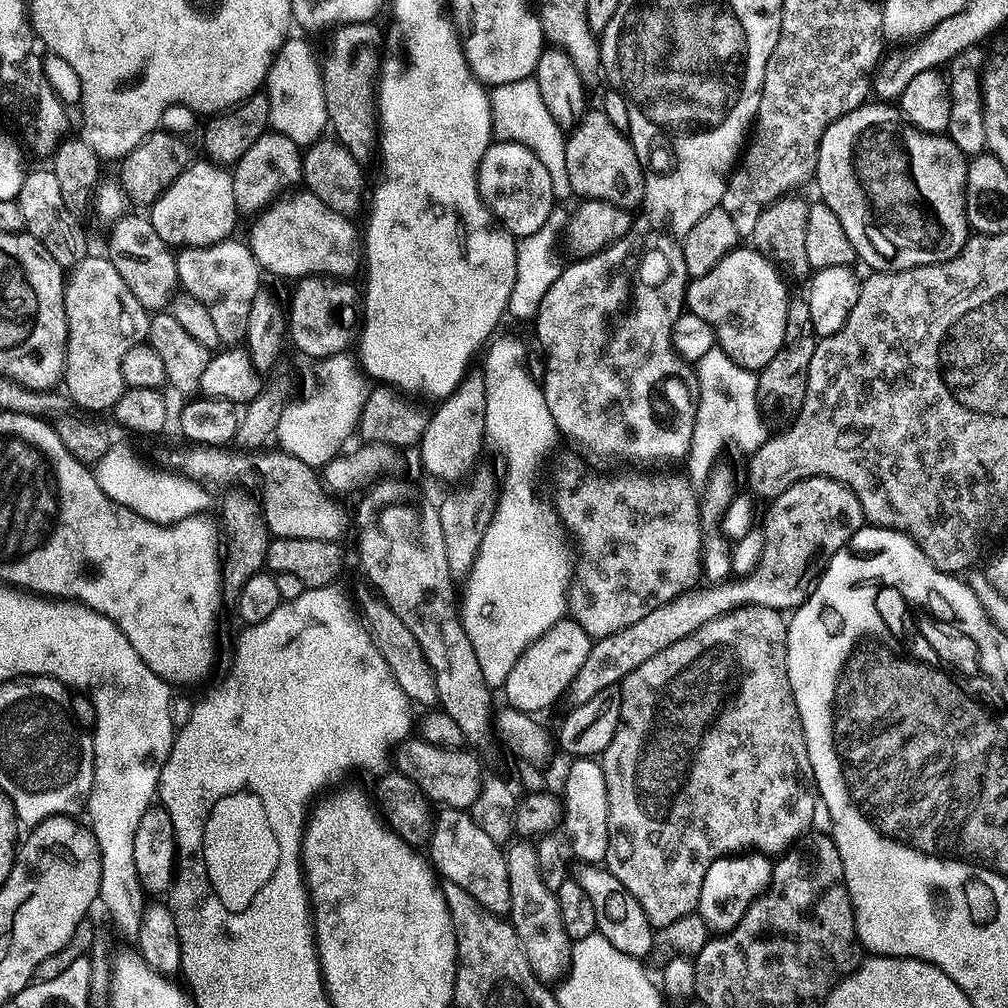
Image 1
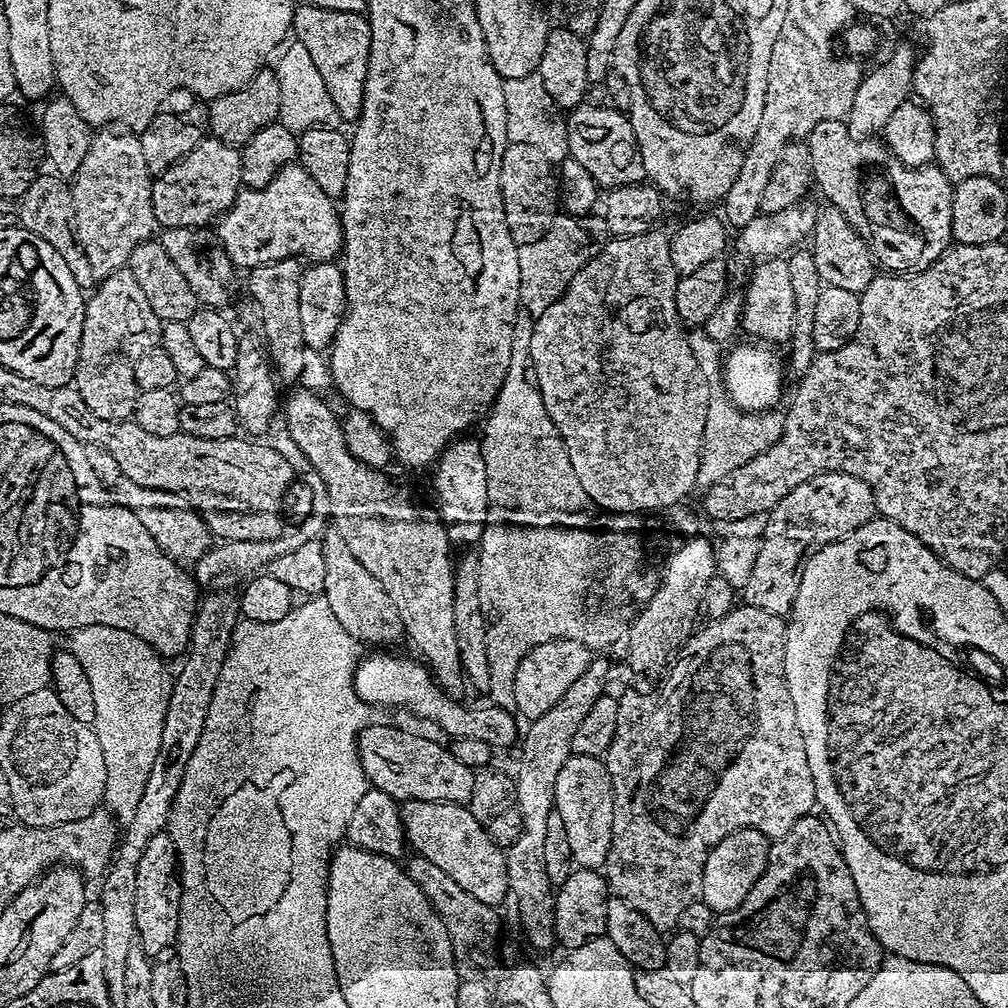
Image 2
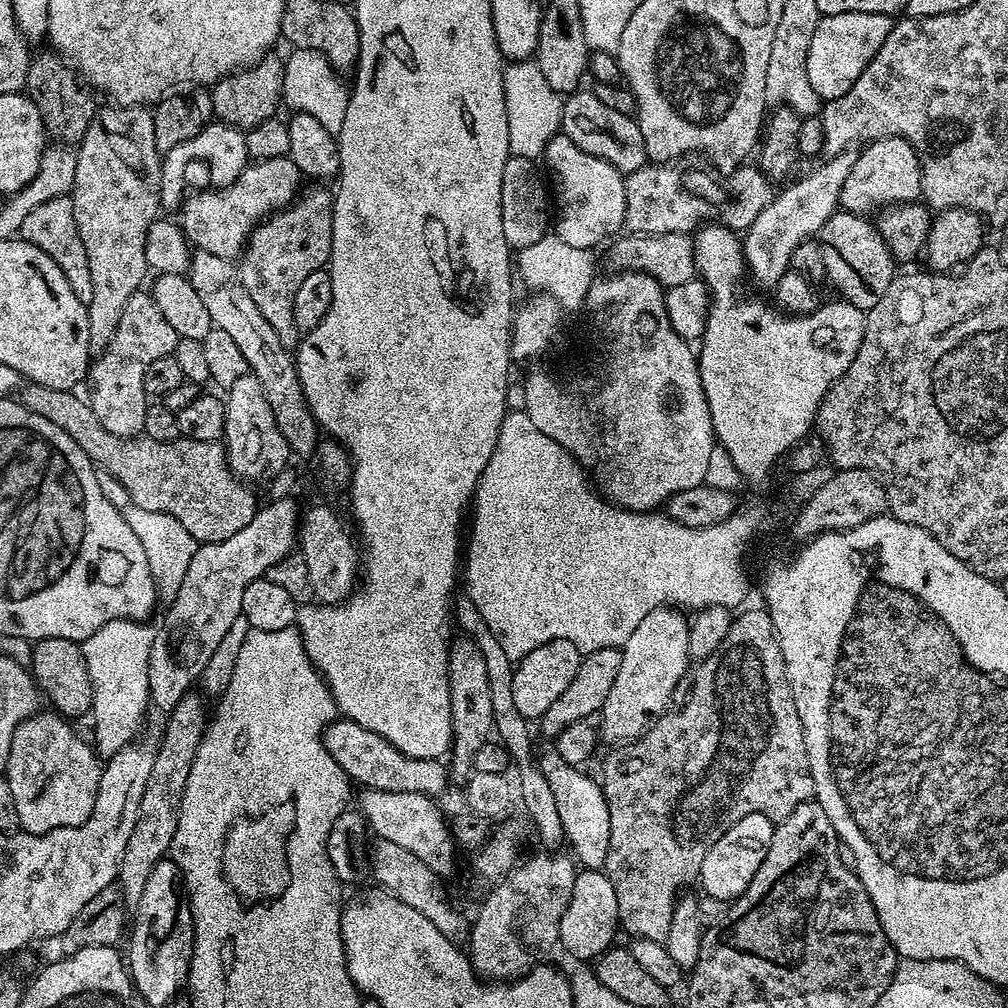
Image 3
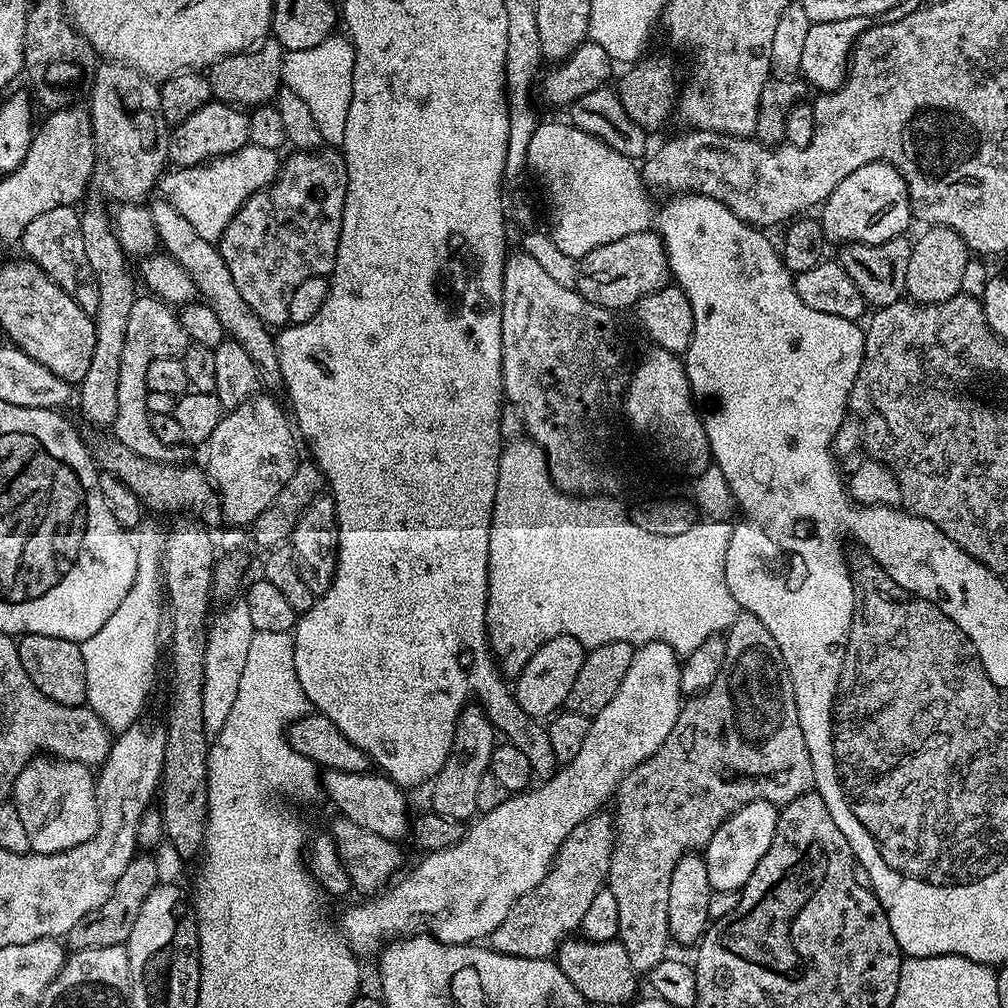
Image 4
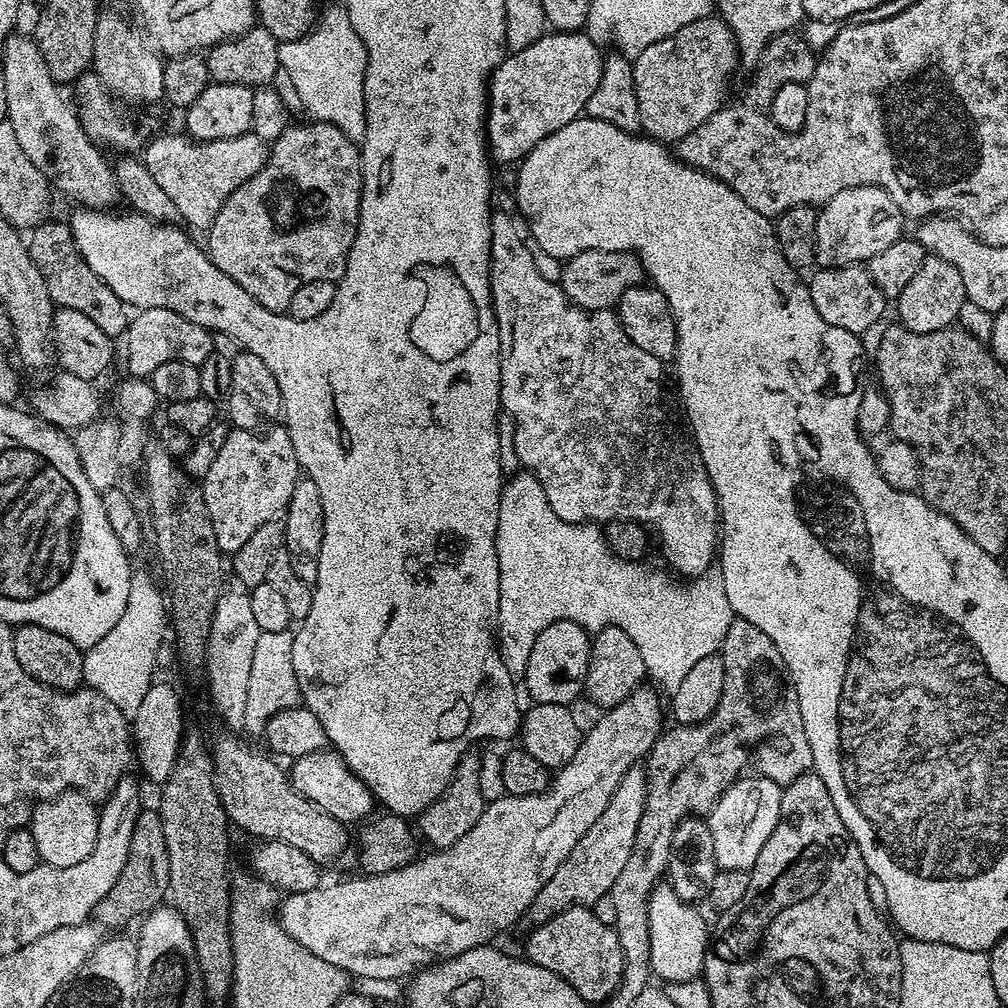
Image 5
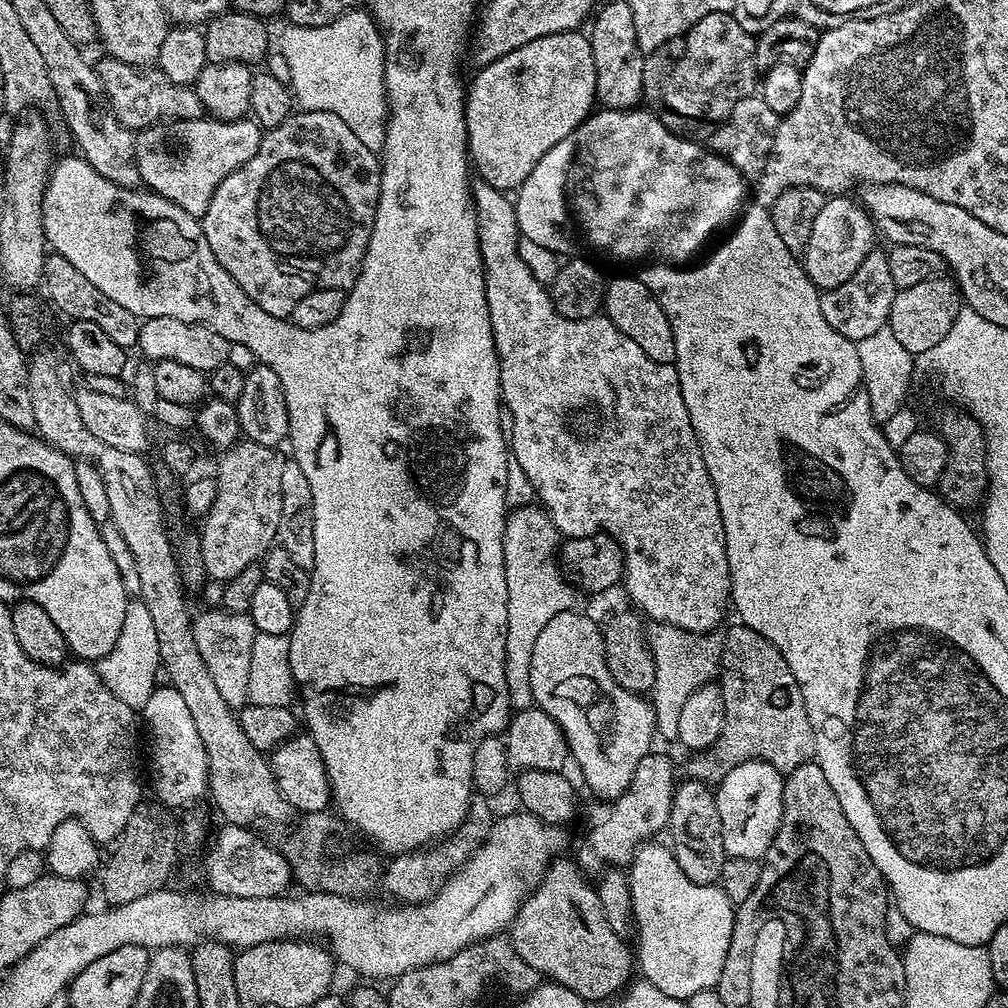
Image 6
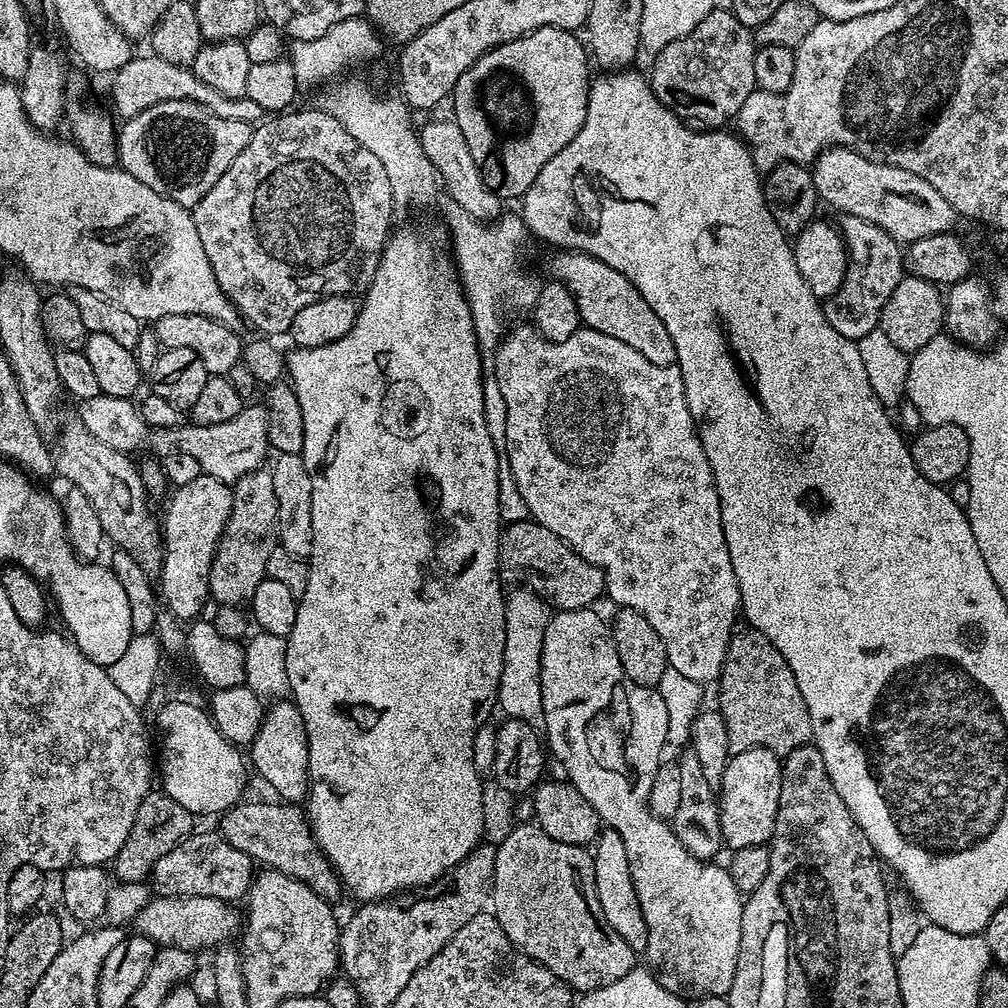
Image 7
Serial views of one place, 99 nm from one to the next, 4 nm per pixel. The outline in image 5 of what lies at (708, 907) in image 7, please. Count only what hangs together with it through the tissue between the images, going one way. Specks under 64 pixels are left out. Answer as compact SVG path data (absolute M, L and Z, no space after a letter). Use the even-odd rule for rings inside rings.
M563 620L554 622L538 634L534 650L530 650L530 662L522 677L522 684L528 687L531 698L538 704L566 704L581 699L584 679L592 653L592 642L588 629L578 626L578 622ZM661 882L656 885L650 894L648 903L648 917L650 918L650 962L652 963L652 975L657 981L677 984L683 980L697 979L703 973L704 959L710 947L710 932L708 936L708 924L700 917L699 907L693 906L687 900L680 900L678 894L674 894L671 884Z

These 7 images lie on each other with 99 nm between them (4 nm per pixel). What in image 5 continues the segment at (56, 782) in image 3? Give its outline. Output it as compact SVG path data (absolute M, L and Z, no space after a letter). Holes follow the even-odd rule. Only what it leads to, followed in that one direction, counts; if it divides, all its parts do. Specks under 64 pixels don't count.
M69 790L53 800L41 800L33 807L30 829L43 863L55 868L78 866L96 848L100 817L98 808L80 790Z

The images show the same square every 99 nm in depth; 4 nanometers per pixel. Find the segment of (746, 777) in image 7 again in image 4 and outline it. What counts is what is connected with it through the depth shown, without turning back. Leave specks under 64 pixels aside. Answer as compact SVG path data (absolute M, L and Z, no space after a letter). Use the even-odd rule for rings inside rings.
M755 800L742 806L710 838L702 855L706 862L706 874L710 874L710 886L718 892L739 892L754 874L754 866L762 862L762 854L770 850L770 842L776 829L777 805L765 800Z

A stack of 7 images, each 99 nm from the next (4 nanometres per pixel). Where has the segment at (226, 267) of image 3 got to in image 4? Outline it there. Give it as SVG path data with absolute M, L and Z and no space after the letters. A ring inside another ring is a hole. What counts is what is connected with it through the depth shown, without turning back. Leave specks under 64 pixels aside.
M156 198L156 201L151 201L150 207L163 251L173 256L188 271L190 278L196 284L199 295L208 296L206 304L214 310L218 321L222 322L225 333L231 339L237 340L246 350L246 354L250 354L250 358L254 358L254 366L260 371L263 387L279 389L282 381L273 333L268 333L271 332L269 325L263 324L252 313L250 306L242 302L242 294L238 294L238 286L234 286L230 278L230 270L226 270L226 262L222 258L219 247L213 241L201 238L194 231L194 226L190 226L190 222L186 222L186 218L182 218L182 214L174 210L169 200Z

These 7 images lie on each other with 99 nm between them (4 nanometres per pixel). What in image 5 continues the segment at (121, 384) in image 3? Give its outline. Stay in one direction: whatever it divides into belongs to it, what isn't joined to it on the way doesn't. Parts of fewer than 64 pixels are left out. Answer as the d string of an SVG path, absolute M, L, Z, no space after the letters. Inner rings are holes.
M145 308L137 311L129 319L128 331L122 340L124 356L128 359L127 375L132 378L150 378L154 374L154 370L158 370L158 366L162 366L162 362L174 362L175 360L199 366L207 356L213 355L212 335L213 333L209 332L207 328L198 326L198 322L190 322L190 318L182 318L182 314L174 314L174 310Z

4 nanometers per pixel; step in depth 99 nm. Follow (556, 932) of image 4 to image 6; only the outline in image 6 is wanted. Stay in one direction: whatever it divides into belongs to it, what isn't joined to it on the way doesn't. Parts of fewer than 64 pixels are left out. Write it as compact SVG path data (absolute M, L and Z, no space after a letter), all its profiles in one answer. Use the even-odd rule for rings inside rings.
M659 750L646 753L642 762L638 762L638 770L634 770L632 784L618 799L611 801L609 808L612 809L605 814L604 821L589 830L578 855L580 871L600 874L609 866L631 865L632 855L639 850L640 845L655 837L652 836L655 832L663 833L667 829L673 791L671 758L663 756Z

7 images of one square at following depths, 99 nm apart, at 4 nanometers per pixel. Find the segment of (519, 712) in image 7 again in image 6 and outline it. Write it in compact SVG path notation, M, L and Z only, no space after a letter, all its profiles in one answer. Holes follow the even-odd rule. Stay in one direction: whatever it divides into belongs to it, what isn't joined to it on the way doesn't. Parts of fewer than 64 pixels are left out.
M529 506L527 508L513 508L510 515L504 521L504 565L506 566L506 594L508 595L508 613L506 614L506 686L510 694L510 702L513 709L519 710L529 707L533 703L532 691L530 690L530 654L534 654L534 642L538 638L538 633L542 631L542 626L554 618L554 614L562 614L573 607L572 595L574 589L567 580L564 579L563 571L558 563L558 533L554 522L540 506Z

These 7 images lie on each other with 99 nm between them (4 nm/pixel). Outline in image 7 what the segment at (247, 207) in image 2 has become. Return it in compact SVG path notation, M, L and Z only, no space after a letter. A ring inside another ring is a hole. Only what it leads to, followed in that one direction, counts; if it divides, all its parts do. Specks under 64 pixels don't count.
M193 100L158 102L158 106L127 117L123 123L118 128L119 167L189 210L230 170L230 162L246 150L254 131L253 125L218 118Z

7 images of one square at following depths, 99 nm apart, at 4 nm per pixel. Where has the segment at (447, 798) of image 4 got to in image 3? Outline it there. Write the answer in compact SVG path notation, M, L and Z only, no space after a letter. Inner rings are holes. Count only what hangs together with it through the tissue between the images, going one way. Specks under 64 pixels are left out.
M460 634L448 646L448 715L450 717L450 776L453 781L467 781L474 769L475 755L493 735L494 714L490 700L490 679L486 674L482 651L472 637Z

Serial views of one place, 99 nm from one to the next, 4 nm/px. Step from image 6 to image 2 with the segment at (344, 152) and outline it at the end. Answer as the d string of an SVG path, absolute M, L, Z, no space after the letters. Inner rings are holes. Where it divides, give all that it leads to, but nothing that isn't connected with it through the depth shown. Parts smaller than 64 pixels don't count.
M299 259L275 260L259 264L248 276L248 292L260 311L260 324L264 327L266 352L275 375L288 386L295 385L308 364L309 349L306 338L302 338L302 317L298 311L298 286L304 276L305 265ZM308 355L308 356L307 356ZM284 379L284 380L283 380ZM296 380L296 381L295 381Z

